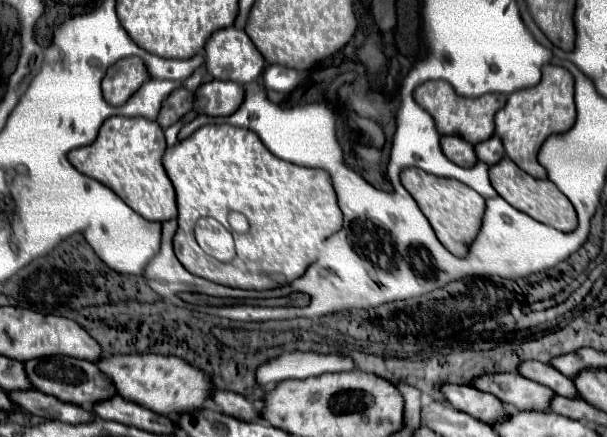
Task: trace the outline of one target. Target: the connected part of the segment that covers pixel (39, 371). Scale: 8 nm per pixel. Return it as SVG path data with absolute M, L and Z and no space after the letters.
M74 357L32 359L32 361L26 361L26 373L38 391L42 391L46 395L54 395L60 401L76 403L82 407L90 407L90 405L96 405L98 401L106 401L106 399L112 399L114 395L118 395L116 387L108 379L108 375L104 375L96 363L84 361L84 359L74 359Z

